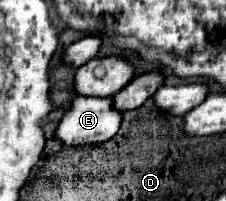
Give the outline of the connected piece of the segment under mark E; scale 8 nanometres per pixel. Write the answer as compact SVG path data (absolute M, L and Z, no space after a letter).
M76 95L54 131L56 139L64 145L88 145L112 139L120 127L122 115L112 111L110 105L110 97L96 99Z

